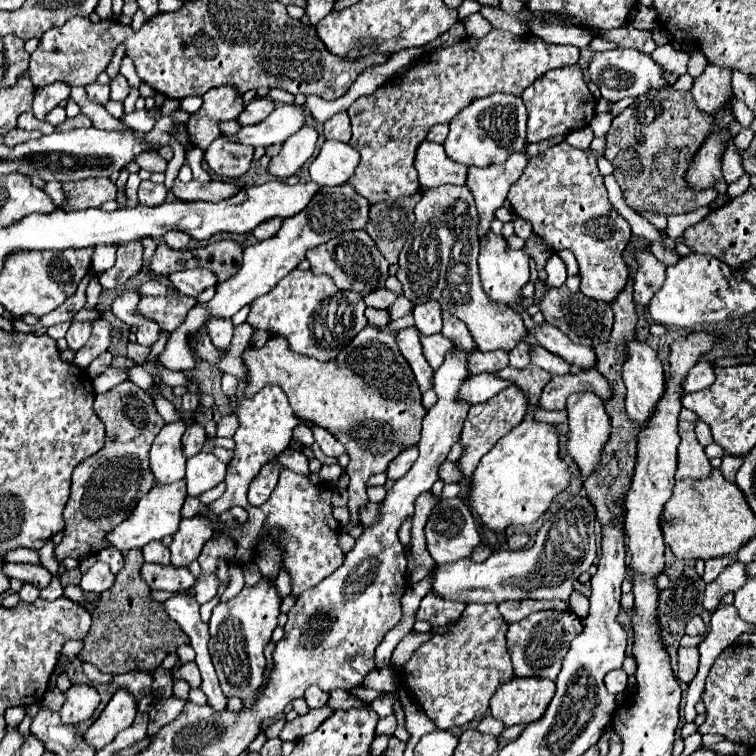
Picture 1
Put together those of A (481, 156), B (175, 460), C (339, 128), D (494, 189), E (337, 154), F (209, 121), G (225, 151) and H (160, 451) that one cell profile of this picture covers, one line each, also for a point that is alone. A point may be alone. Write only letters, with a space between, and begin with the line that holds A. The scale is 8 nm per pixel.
A
B H
C
D
E
F
G

